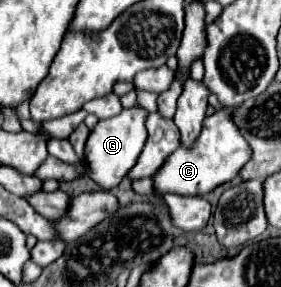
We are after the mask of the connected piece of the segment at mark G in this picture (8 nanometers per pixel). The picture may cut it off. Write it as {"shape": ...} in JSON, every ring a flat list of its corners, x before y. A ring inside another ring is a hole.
{"shape":[[125,108,119,116,113,116,111,120,99,120,97,126,91,130,87,146,85,146,85,168,91,180,95,180,101,188,111,190,119,186,119,182,129,174,129,170,135,166,145,140,147,140,147,130,145,130,145,118,147,110,143,108]]}

